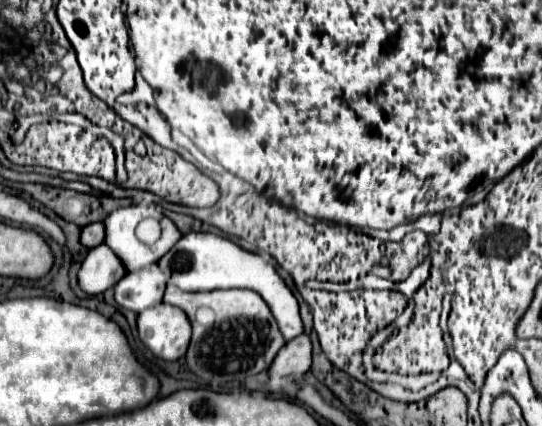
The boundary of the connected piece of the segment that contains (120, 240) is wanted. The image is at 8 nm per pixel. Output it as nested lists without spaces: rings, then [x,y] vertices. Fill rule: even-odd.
[[[129,205],[129,207],[121,207],[121,209],[113,211],[113,213],[105,219],[105,229],[107,229],[105,243],[107,243],[107,245],[115,251],[115,255],[123,261],[123,265],[127,267],[127,271],[137,271],[137,269],[143,269],[145,265],[157,263],[157,261],[159,261],[159,259],[161,259],[161,257],[163,257],[163,255],[183,237],[181,231],[175,227],[175,223],[173,223],[169,217],[157,213],[157,211],[149,209],[149,207],[139,207],[139,205]],[[147,217],[159,219],[159,223],[161,223],[161,227],[163,227],[163,235],[161,235],[161,239],[159,239],[157,243],[150,244],[146,241],[139,241],[139,239],[135,237],[135,227],[137,227],[143,219],[147,219]]]

